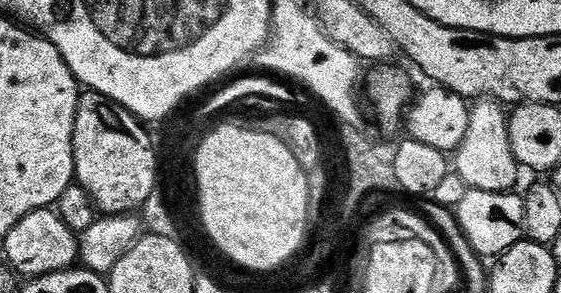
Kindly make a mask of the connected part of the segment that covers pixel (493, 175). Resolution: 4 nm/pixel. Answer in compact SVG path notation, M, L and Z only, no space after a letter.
M484 98L470 106L469 115L467 135L455 152L455 173L463 177L466 188L487 193L512 192L516 188L513 186L517 183L519 168L515 153L511 153L509 116L506 108L494 100Z

